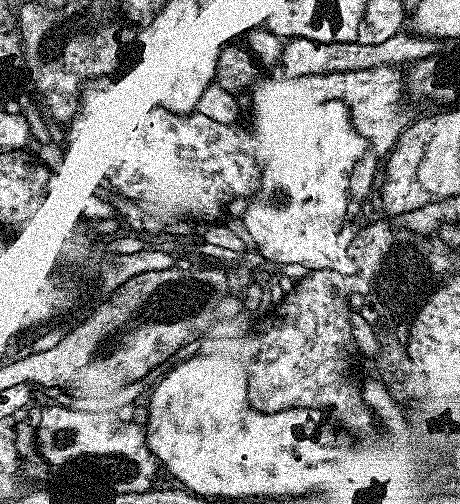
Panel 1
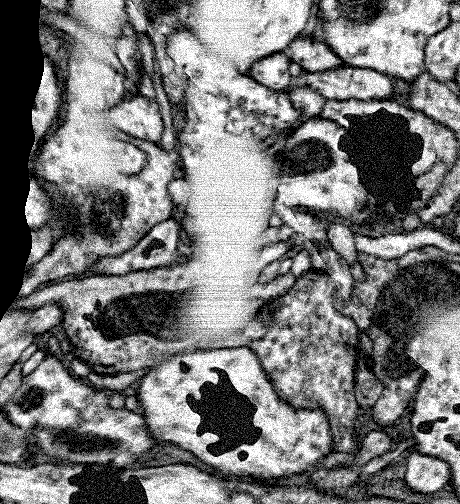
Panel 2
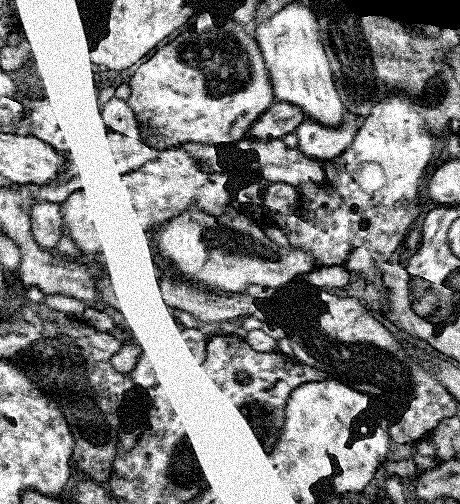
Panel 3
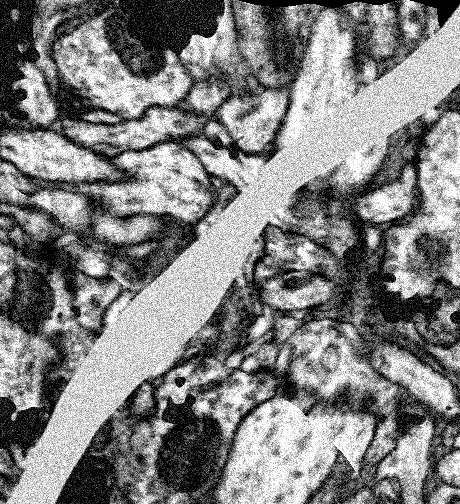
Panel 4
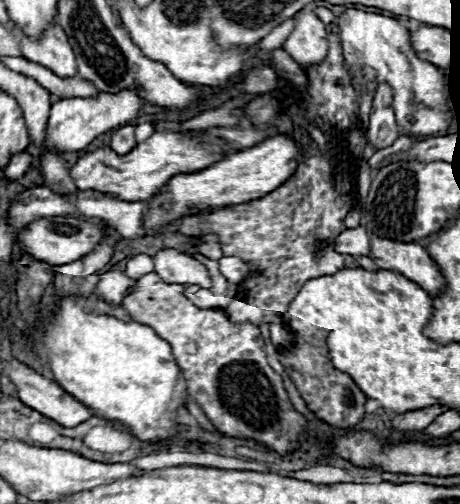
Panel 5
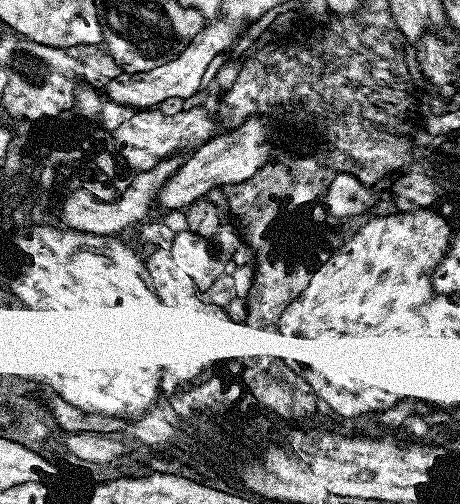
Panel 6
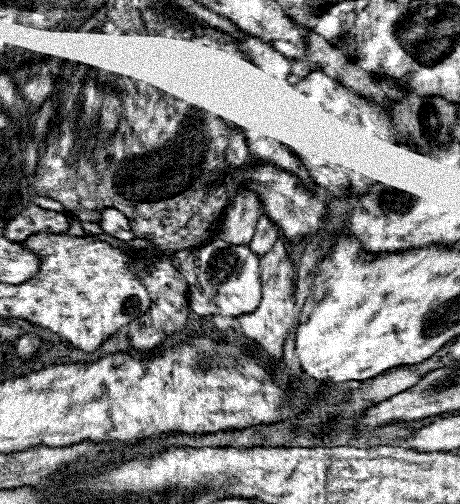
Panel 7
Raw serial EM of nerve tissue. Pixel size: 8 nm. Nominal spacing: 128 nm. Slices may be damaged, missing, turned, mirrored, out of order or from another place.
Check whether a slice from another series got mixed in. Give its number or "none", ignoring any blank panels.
none

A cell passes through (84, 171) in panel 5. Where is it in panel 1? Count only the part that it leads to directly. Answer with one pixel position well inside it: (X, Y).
(377, 98)

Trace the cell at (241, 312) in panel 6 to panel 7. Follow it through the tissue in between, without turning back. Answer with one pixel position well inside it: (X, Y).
(226, 278)

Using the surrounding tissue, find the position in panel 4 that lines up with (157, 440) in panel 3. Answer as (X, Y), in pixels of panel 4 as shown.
(154, 432)

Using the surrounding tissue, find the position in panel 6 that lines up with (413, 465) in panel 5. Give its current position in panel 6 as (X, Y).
(376, 483)

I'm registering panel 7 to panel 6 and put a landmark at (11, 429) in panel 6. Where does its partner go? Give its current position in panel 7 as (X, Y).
(418, 403)

